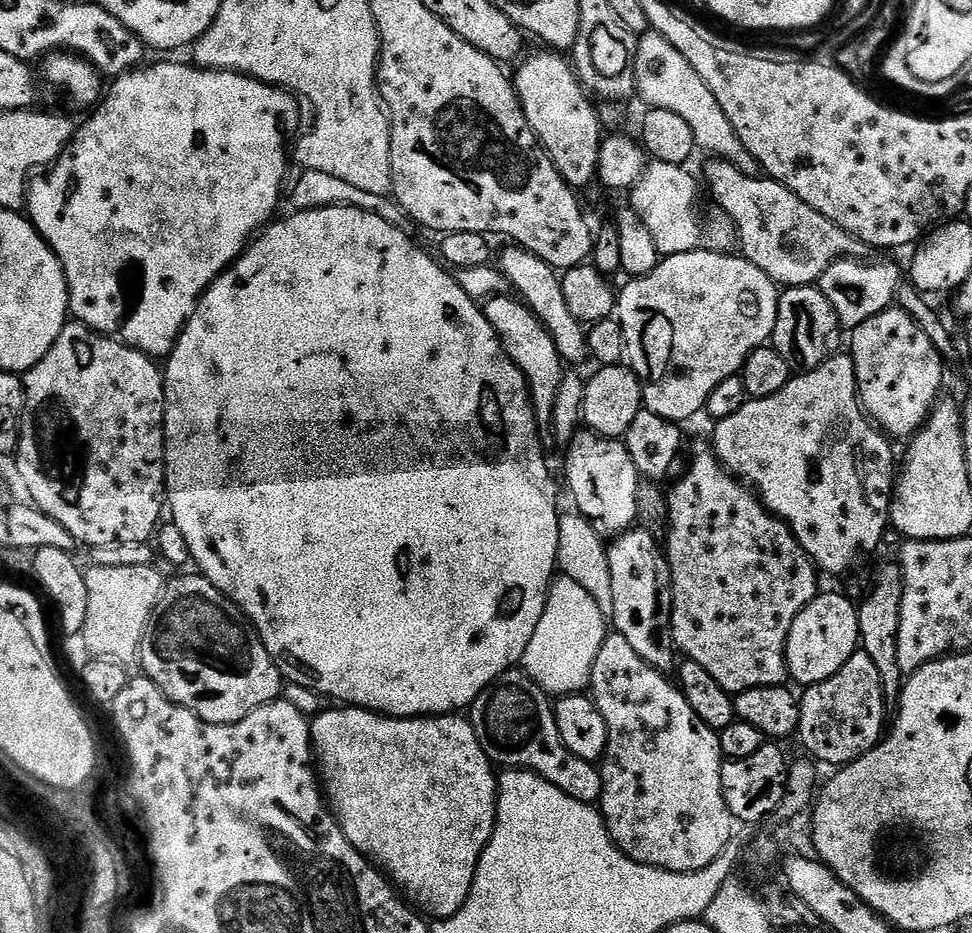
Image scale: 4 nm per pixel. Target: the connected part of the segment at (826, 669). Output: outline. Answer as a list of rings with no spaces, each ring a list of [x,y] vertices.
[[[821,591],[806,607],[800,611],[798,618],[790,626],[786,642],[786,662],[789,677],[797,680],[800,686],[811,686],[826,682],[860,648],[860,631],[858,630],[858,608],[844,596],[836,592]]]

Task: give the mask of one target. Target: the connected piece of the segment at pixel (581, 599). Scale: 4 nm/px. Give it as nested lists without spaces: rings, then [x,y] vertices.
[[[560,574],[549,585],[547,604],[542,618],[522,661],[523,671],[550,696],[577,695],[591,685],[594,658],[608,635],[608,620],[605,611],[594,601],[592,595],[569,576]]]

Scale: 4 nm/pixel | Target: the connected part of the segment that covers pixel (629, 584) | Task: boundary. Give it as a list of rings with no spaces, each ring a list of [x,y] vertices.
[[[641,526],[620,533],[608,544],[614,598],[610,624],[650,666],[668,670],[672,664],[672,568],[665,549]]]

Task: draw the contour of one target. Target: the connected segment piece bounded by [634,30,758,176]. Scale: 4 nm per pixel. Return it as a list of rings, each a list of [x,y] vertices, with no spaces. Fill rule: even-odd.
[[[649,30],[639,37],[634,67],[639,99],[644,99],[648,108],[661,108],[678,114],[689,124],[690,130],[694,130],[696,143],[702,146],[703,151],[705,148],[710,152],[708,154],[732,161],[732,164],[747,176],[757,175],[756,159],[746,150],[746,146],[742,146],[738,134],[734,134],[734,126],[730,126],[730,118],[722,114],[718,98],[710,94],[710,90],[704,87],[702,78],[694,74],[694,66],[690,66],[690,62],[686,62],[686,58],[682,58],[682,54],[674,50],[674,46],[670,46],[664,36]]]

